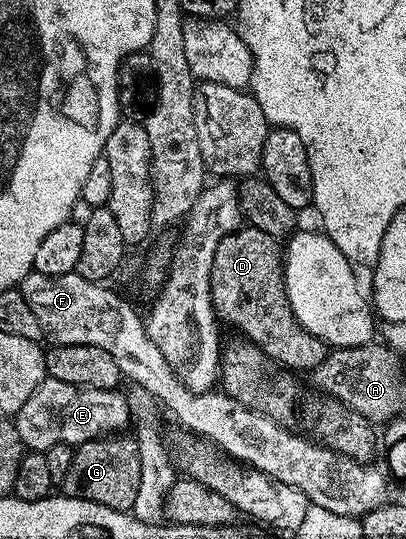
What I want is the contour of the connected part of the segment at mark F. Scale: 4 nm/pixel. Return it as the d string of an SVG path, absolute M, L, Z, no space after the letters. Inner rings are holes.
M34 270L30 275L25 276L23 282L18 285L18 291L27 306L33 311L41 335L45 341L48 340L47 343L54 346L96 346L98 349L104 350L117 363L121 377L129 379L135 383L133 384L135 387L155 397L157 403L160 403L166 410L168 408L174 414L175 418L185 427L183 428L185 431L207 440L231 459L264 474L269 474L272 478L277 478L280 482L285 482L296 490L301 490L311 505L322 506L322 510L331 510L334 514L363 518L370 510L381 508L382 505L389 503L389 477L383 471L380 473L376 468L368 468L372 466L367 463L354 461L348 456L338 454L333 448L326 448L306 436L304 438L296 435L298 433L295 431L274 423L268 416L246 407L222 390L194 392L186 387L171 370L170 364L162 355L162 350L154 345L153 340L149 337L141 313L139 316L126 299L106 287L108 286L99 281L82 278L76 272L52 276Z

